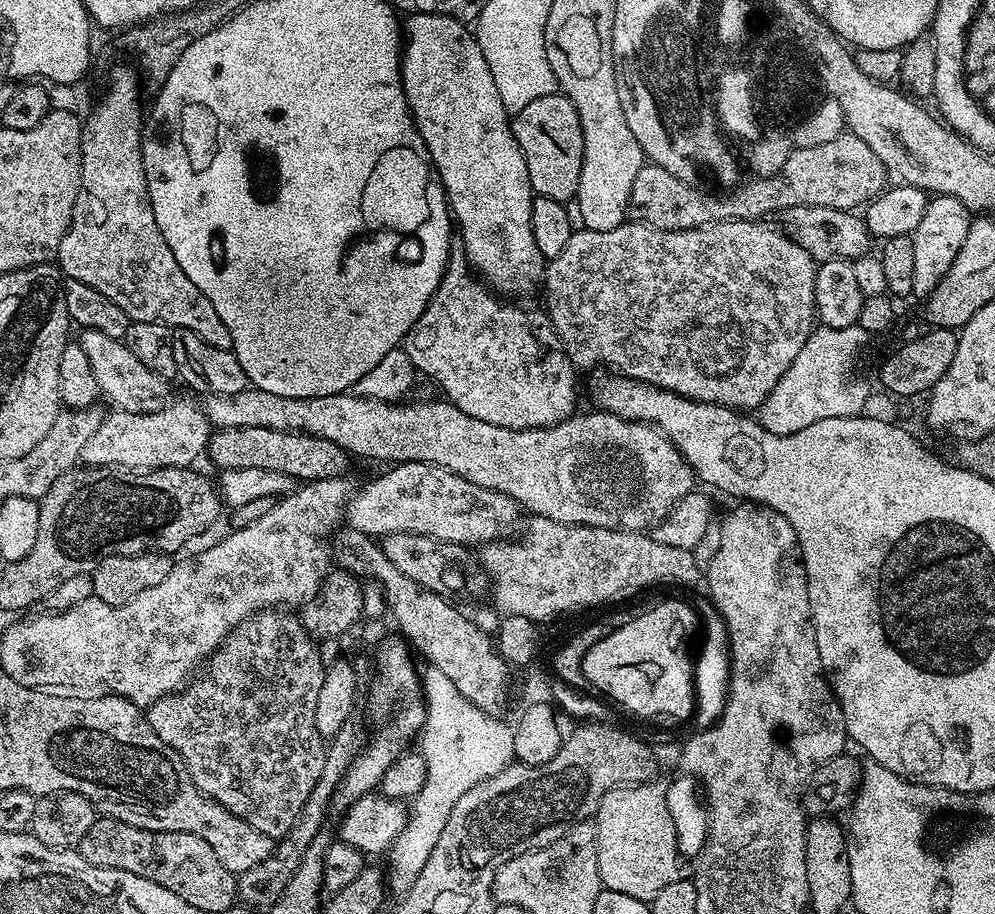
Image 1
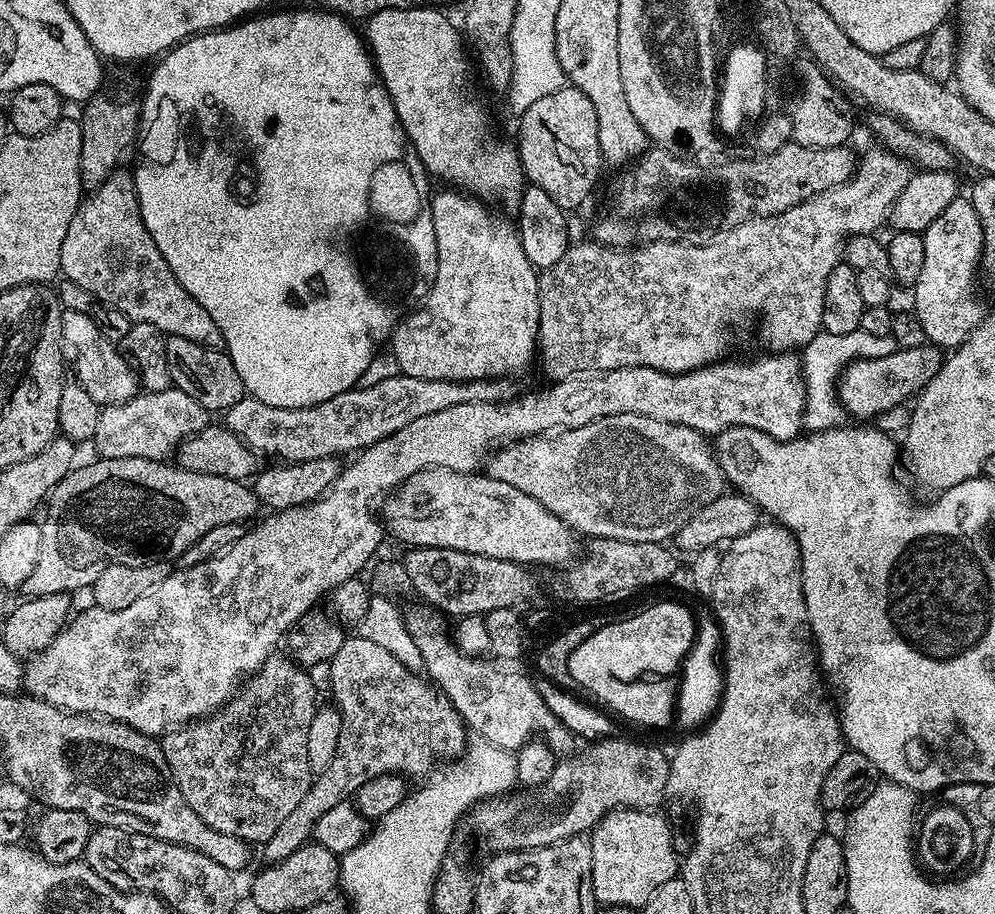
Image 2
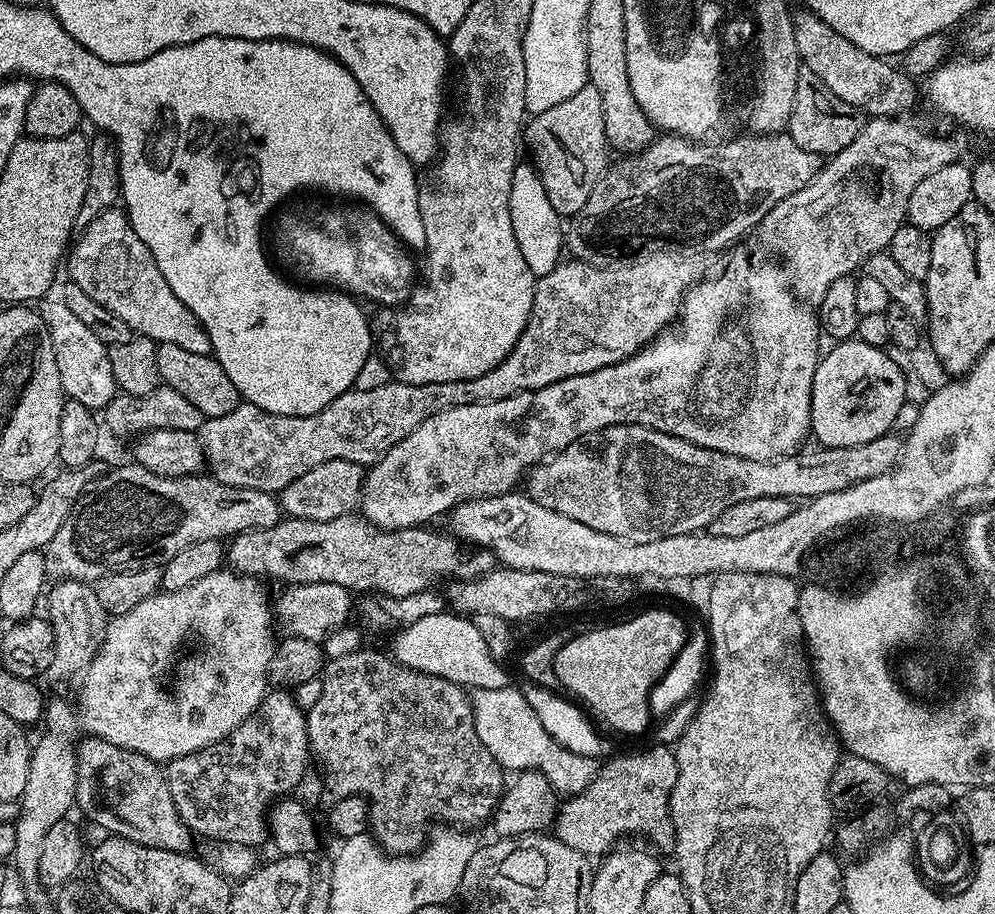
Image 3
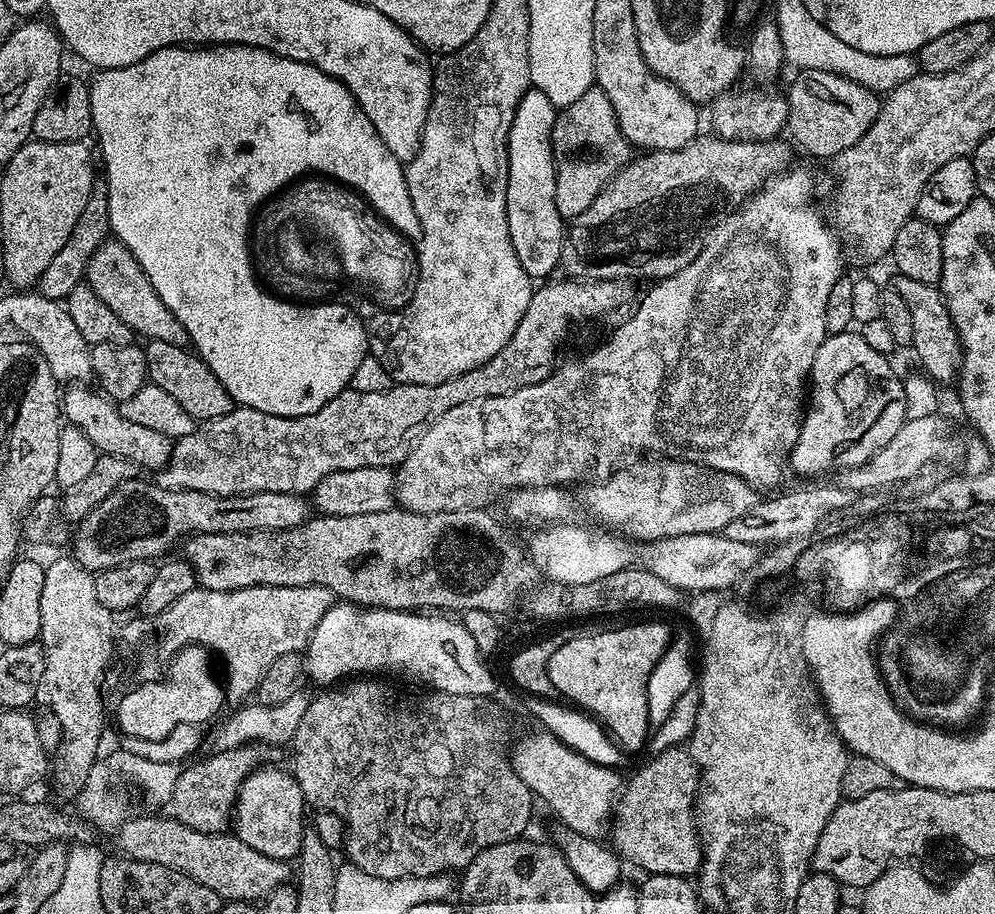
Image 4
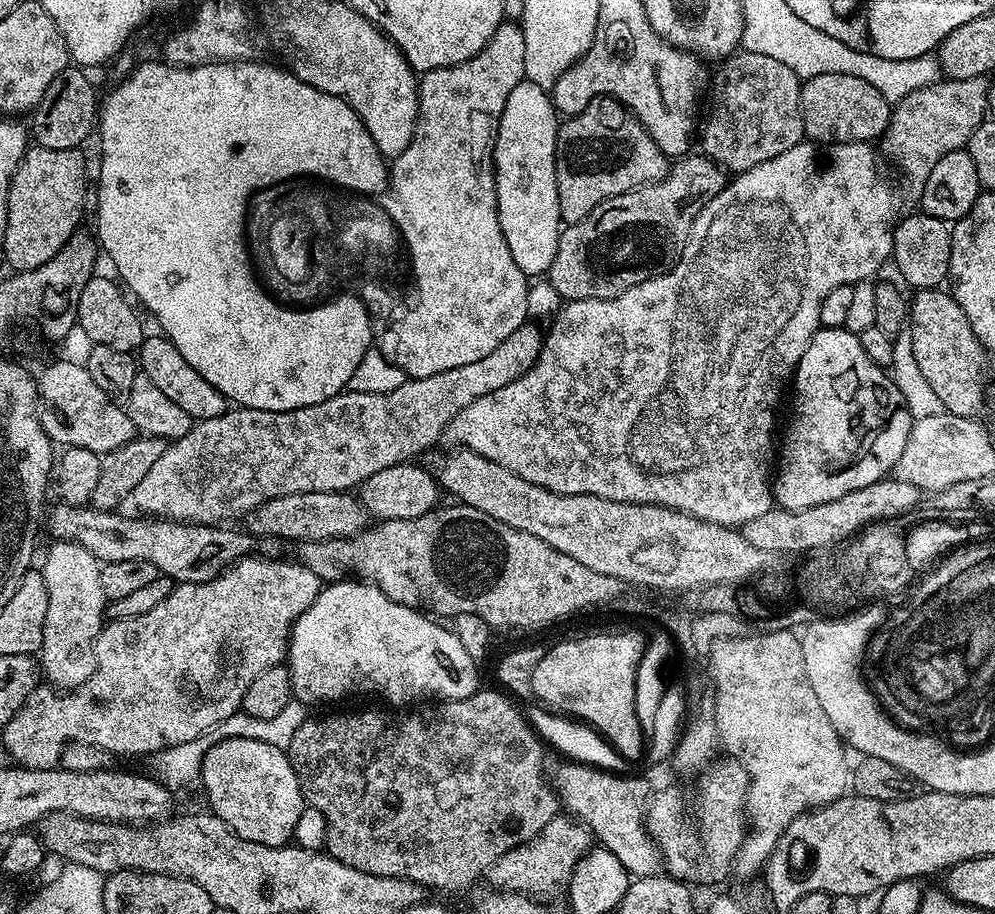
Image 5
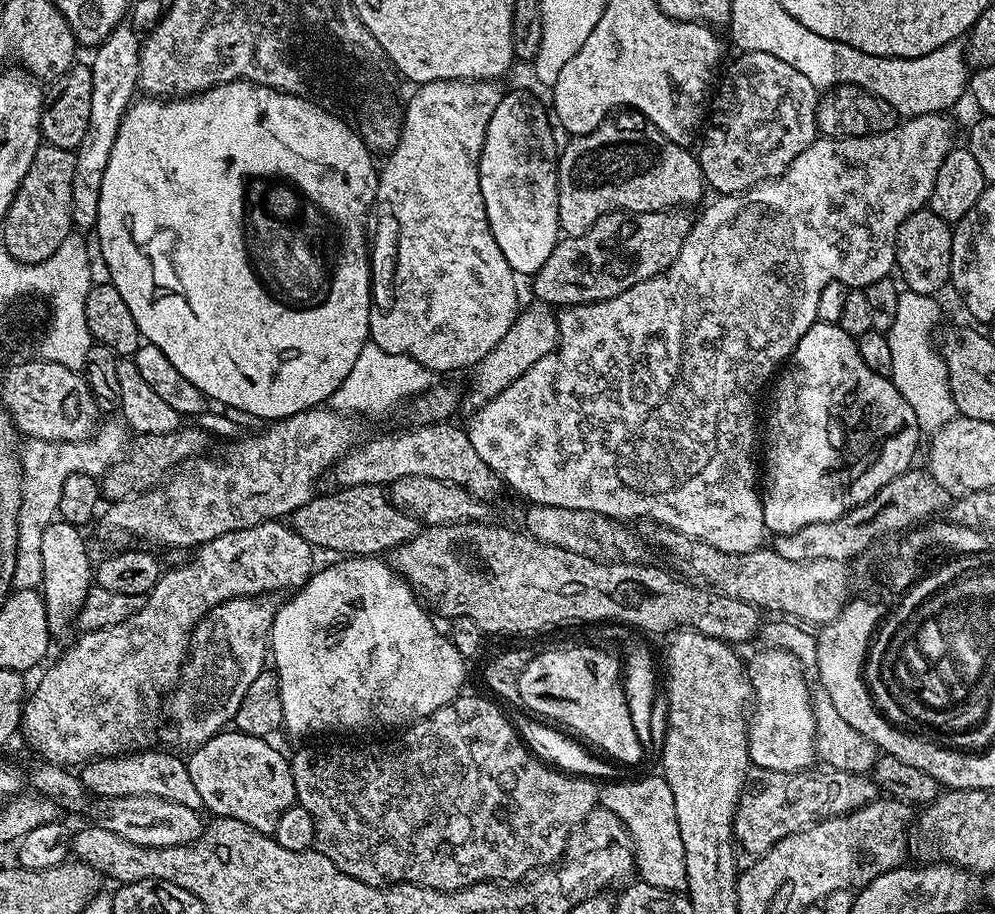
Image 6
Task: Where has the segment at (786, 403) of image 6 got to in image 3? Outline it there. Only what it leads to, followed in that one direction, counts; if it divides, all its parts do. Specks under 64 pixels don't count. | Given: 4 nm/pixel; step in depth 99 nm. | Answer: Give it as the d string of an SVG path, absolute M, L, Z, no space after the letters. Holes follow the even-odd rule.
M858 339L842 340L825 351L816 367L812 383L812 431L825 448L845 448L858 446L862 442L874 442L874 438L889 435L893 431L898 410L906 402L906 376L898 365L891 361L883 348L866 346Z

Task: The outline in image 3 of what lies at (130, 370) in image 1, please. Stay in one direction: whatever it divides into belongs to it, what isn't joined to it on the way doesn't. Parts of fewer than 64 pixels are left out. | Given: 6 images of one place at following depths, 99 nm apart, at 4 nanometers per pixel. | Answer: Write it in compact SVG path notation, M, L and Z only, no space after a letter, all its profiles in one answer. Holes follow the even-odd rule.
M45 298L39 301L38 311L50 334L54 358L58 362L58 378L62 378L67 399L82 402L82 406L103 410L118 395L114 370L110 370L109 345L104 344L65 306L63 299Z

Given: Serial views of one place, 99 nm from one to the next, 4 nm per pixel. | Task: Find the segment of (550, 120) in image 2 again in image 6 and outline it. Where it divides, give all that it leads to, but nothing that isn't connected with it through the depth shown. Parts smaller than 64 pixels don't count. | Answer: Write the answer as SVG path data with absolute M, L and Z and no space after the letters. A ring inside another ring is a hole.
M628 110L617 111L615 114L609 115L608 119L603 120L603 122L597 126L597 128L590 130L590 134L582 134L581 136L571 137L571 139L569 139L567 142L569 144L566 145L565 148L563 145L562 151L559 153L558 171L556 173L556 177L558 178L558 218L560 219L560 230L564 236L577 236L586 230L590 230L590 226L594 226L594 222L598 222L598 218L602 218L611 212L667 212L669 210L679 209L681 206L688 206L684 204L696 204L700 199L703 198L704 192L706 193L706 185L704 182L704 175L702 174L702 166L700 165L697 153L693 151L691 147L679 144L678 142L670 142L666 138L666 134L662 134L662 130L658 130L658 126L654 126L652 123L650 123L650 121L648 121L647 118L645 118L640 112L633 112Z

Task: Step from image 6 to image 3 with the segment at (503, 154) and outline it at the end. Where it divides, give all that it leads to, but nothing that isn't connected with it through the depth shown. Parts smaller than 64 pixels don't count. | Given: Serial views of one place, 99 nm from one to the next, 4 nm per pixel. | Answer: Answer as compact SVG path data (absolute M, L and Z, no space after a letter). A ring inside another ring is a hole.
M517 163L510 178L510 226L514 226L514 238L518 238L518 250L522 250L522 258L526 258L526 266L530 266L532 273L539 278L550 274L550 270L554 270L557 264L561 263L560 251L563 253L566 248L566 228L562 223L562 217L556 213L554 206L550 206L550 198L546 198L546 186L542 184L535 163L527 163Z

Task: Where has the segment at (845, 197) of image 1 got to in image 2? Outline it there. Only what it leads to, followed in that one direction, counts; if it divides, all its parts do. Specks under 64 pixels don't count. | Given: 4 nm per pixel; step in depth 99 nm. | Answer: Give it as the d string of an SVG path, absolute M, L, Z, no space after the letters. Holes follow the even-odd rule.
M789 142L781 146L780 149L773 152L765 152L756 154L753 160L728 160L725 164L720 164L717 168L700 169L699 163L693 162L688 158L672 156L664 148L655 146L649 147L643 156L639 157L631 166L625 167L624 172L620 176L620 181L616 184L616 189L612 192L612 197L608 200L608 209L604 212L604 217L597 222L592 228L591 239L595 243L603 244L606 248L618 248L627 250L635 248L642 244L652 244L655 240L667 240L669 242L687 242L690 244L703 244L710 240L715 240L722 232L729 232L734 226L742 226L751 220L760 220L764 216L773 216L774 214L782 214L786 210L790 210L794 206L798 206L802 202L806 202L810 198L814 198L819 192L830 190L834 186L842 186L842 182L852 179L858 163L857 153L851 152L851 147L841 146L838 148L811 148L810 146L802 146L795 142Z

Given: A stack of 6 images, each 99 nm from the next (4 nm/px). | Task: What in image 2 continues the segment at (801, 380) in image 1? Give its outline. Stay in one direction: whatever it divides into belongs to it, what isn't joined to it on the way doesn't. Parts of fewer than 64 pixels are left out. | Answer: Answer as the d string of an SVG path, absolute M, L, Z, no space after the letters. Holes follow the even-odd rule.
M819 331L805 344L801 354L801 376L804 380L804 423L808 432L824 432L826 429L839 427L844 419L844 411L838 395L838 381L841 372L855 360L885 357L896 352L897 342L892 334L876 335L866 331L851 331L848 334L830 334Z

